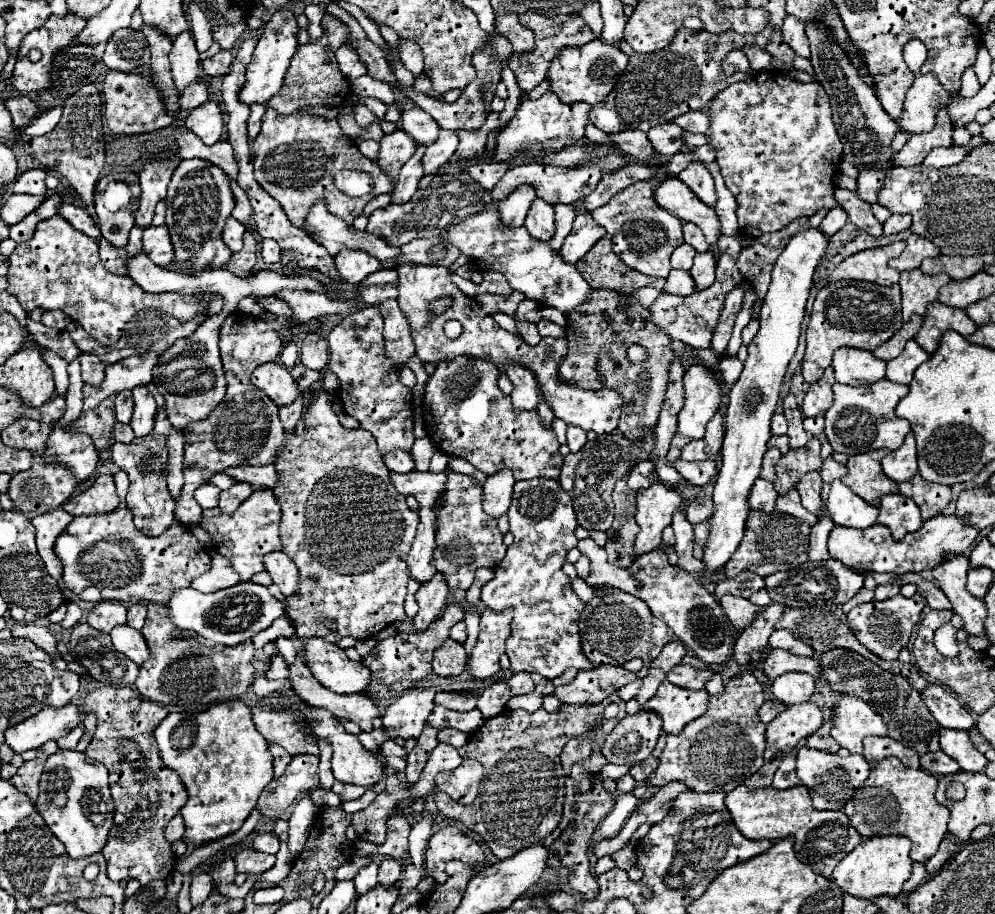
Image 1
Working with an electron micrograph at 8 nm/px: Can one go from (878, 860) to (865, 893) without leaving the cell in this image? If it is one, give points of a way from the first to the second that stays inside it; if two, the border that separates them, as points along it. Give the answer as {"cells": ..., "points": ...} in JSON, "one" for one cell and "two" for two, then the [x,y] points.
{"cells":"one","points":[[874,877]]}

